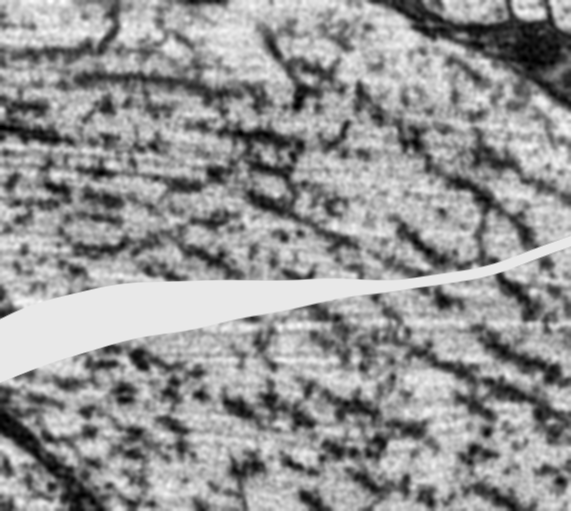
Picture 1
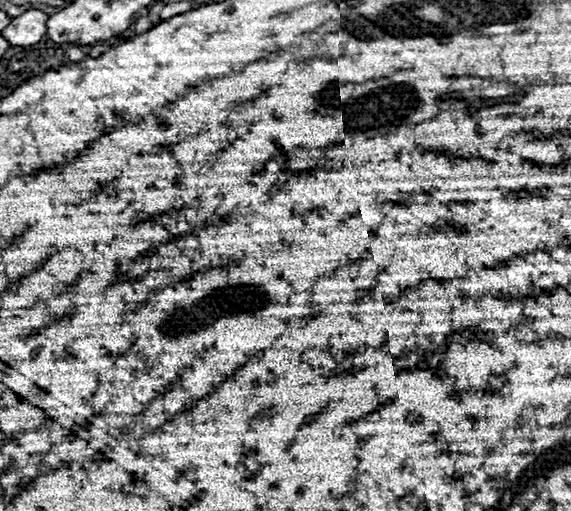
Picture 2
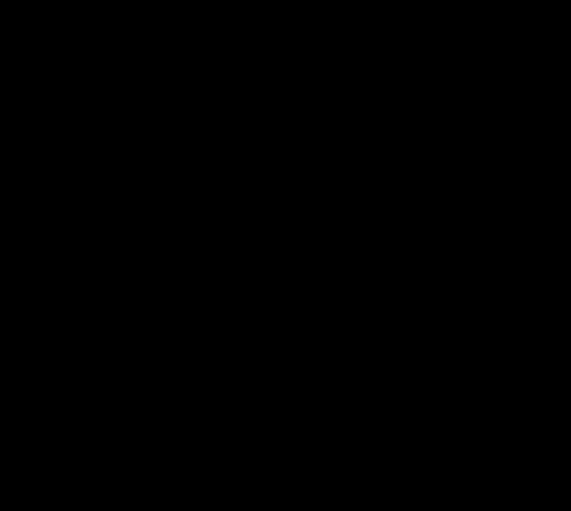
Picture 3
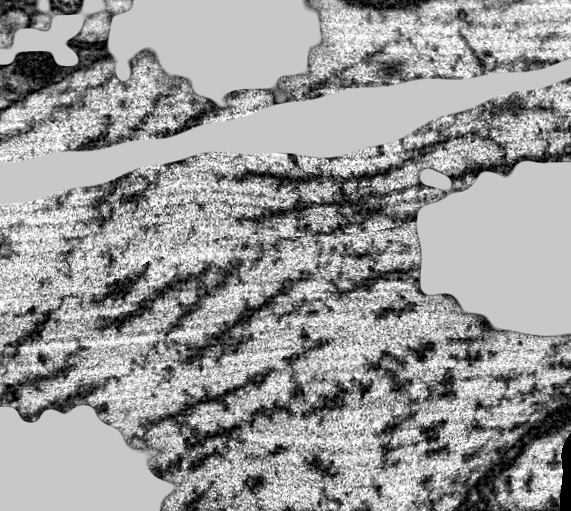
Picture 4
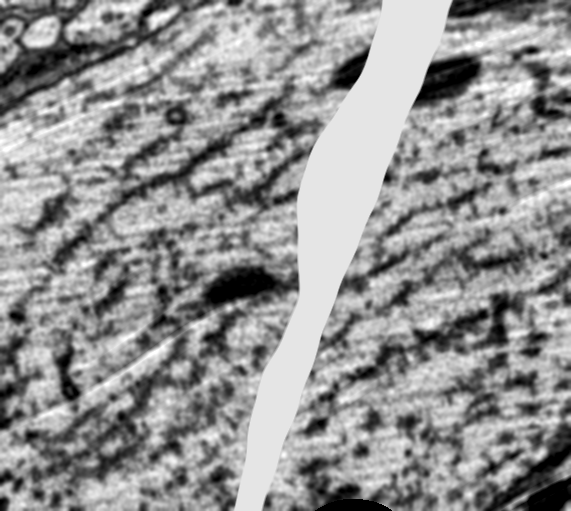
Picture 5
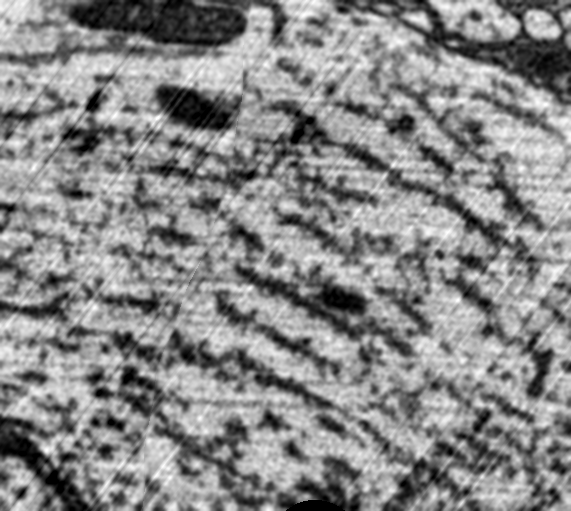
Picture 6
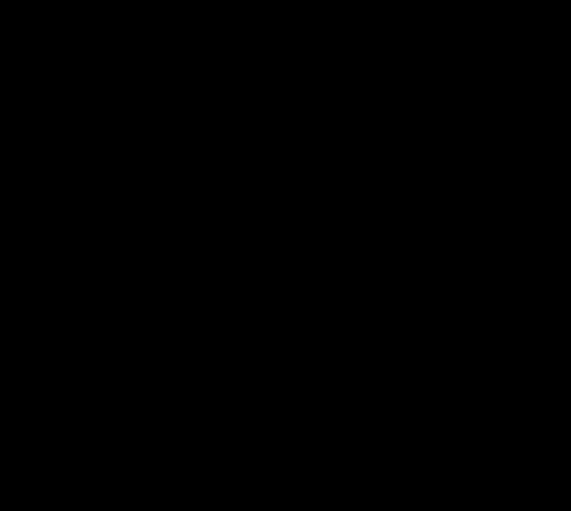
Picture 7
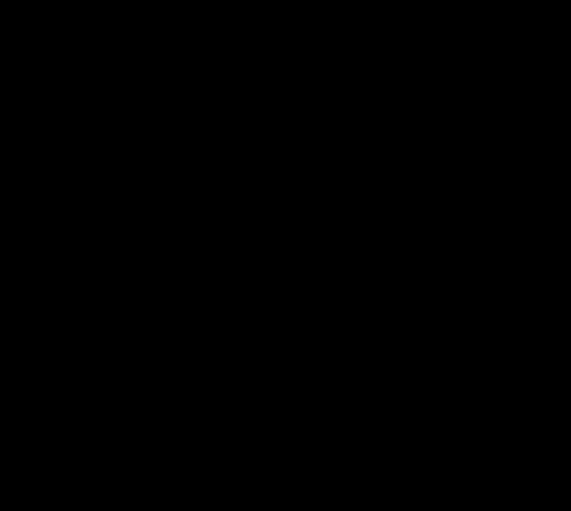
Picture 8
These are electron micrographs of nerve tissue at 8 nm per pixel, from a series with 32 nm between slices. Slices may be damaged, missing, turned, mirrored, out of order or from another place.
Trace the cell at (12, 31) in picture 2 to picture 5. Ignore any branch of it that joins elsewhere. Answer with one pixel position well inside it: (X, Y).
(44, 32)

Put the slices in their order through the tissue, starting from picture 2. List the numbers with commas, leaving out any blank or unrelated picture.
2, 5, 6, 4, 1

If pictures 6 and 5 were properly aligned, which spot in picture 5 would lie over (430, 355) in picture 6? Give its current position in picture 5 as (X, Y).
(159, 347)

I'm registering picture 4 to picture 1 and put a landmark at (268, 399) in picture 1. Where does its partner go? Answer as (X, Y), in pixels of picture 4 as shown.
(295, 393)

